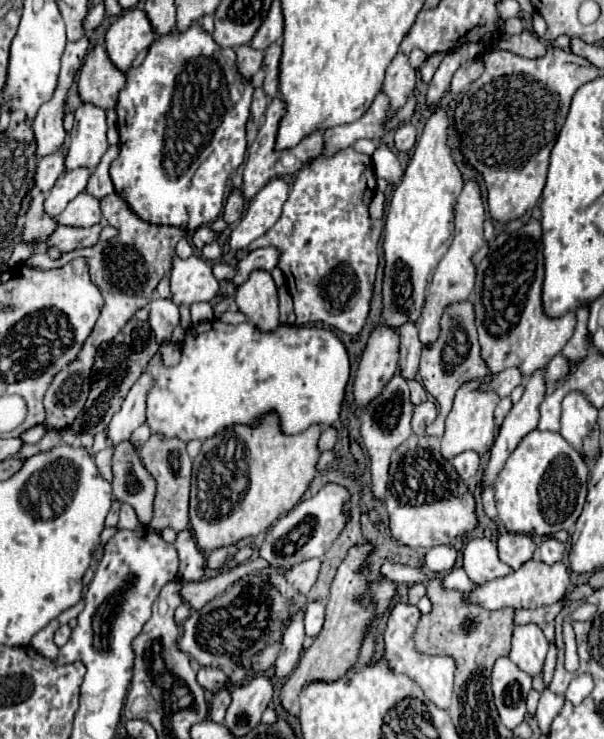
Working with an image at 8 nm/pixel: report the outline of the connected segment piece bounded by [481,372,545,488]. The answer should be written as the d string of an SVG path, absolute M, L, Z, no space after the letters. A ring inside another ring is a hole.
M535 372L531 380L525 380L525 394L523 398L513 404L509 414L505 416L501 430L497 434L497 440L491 448L489 462L485 466L483 478L481 478L481 488L483 486L493 486L495 478L505 466L505 460L509 454L519 446L519 442L537 428L539 422L539 400L545 396L545 378L543 372Z

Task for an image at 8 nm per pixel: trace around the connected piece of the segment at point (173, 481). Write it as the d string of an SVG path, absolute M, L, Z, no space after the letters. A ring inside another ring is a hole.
M151 436L149 442L141 448L141 462L157 484L155 502L153 502L153 518L147 524L151 530L161 532L163 528L173 528L181 532L189 526L189 482L191 482L191 458L181 440L159 440L159 436Z

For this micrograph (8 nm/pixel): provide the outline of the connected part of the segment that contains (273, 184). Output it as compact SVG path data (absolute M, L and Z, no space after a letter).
M269 180L261 192L249 202L249 208L241 222L233 228L229 246L233 250L247 248L255 238L269 232L281 216L283 204L289 198L289 186L285 180Z

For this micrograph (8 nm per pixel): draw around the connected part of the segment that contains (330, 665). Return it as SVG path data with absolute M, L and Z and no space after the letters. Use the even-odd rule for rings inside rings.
M371 544L353 546L349 550L349 556L345 558L345 562L339 566L339 570L335 574L335 580L331 584L329 602L325 608L323 630L319 632L319 636L315 638L311 648L307 652L303 652L297 668L293 670L289 680L283 684L281 694L279 694L281 706L291 716L299 716L299 694L309 682L337 682L357 660L359 640L363 640L363 624L367 624L367 620L371 620L371 612L367 612L367 608L363 608L363 604L355 604L355 592L359 592L359 588L363 588L363 580L367 580L365 576L359 576L359 572L355 572L355 568L359 568L359 564L363 564L363 560L371 554L371 550L373 550Z

